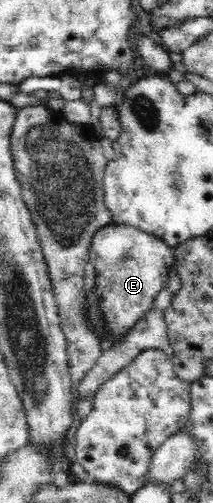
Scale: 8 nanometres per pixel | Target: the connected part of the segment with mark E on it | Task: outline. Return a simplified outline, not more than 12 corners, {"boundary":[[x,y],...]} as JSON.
{"boundary":[[111,224],[89,262],[110,336],[76,389],[92,399],[145,349],[173,358],[154,298],[175,268],[163,239]]}

